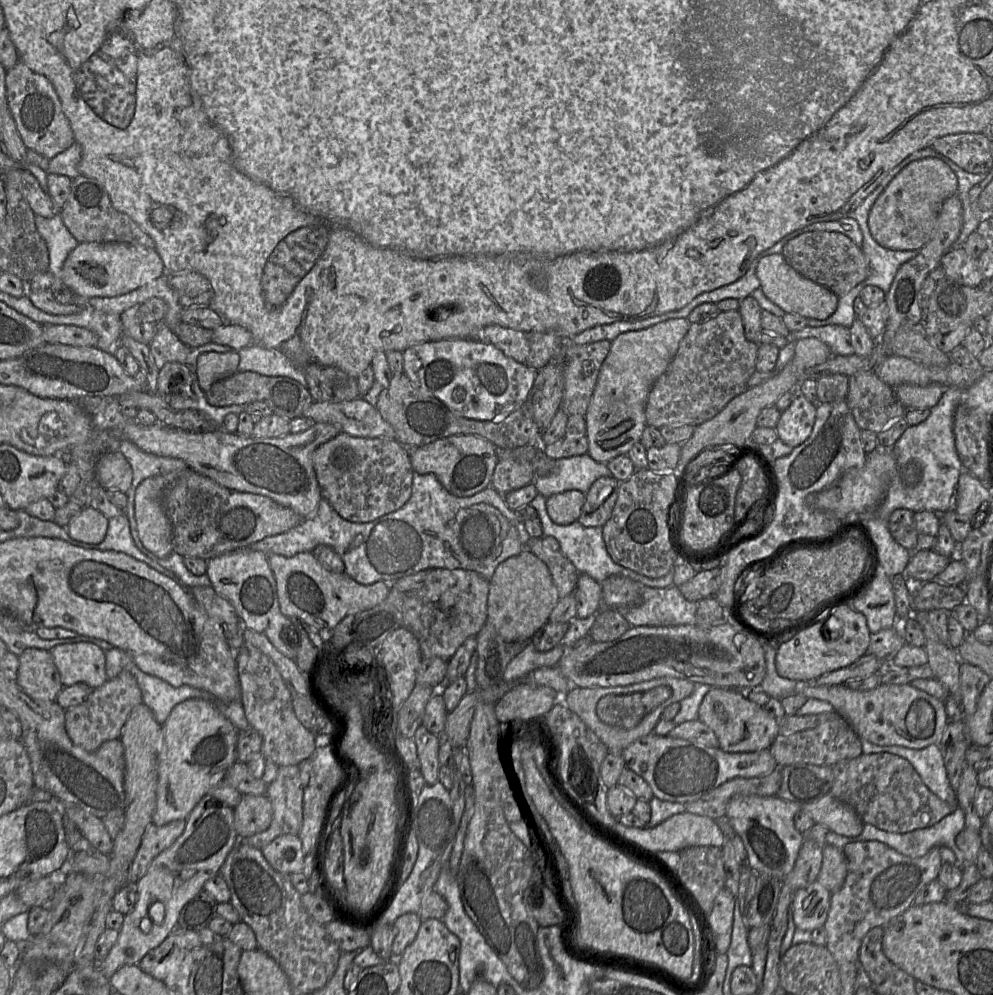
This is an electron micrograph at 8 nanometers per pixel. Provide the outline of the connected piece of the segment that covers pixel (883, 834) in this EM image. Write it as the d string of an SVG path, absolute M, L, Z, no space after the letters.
M956 808L952 813L945 816L938 823L928 828L916 829L907 833L893 833L880 830L873 825L864 823L862 832L858 836L846 837L829 831L826 835L825 842L826 844L833 845L842 849L849 843L860 841L878 841L896 850L898 853L911 858L922 857L934 847L948 847L952 849L956 854L956 864L959 866L963 866L963 856L961 851L957 848L955 841L957 835L965 828L965 813L962 809Z

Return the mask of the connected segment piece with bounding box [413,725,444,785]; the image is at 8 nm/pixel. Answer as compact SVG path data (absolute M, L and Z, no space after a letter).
M423 725L416 730L413 740L416 743L417 755L420 761L420 771L426 784L438 782L440 763L438 751L443 737L429 732Z

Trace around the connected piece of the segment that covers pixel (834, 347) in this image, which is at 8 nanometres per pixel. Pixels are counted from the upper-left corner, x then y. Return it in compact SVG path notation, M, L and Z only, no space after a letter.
M806 326L802 330L790 333L790 339L795 341L810 337L824 342L830 348L832 355L849 356L855 354L851 345L850 329L845 326Z

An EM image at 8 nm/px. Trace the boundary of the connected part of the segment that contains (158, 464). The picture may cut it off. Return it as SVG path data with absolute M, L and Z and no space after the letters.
M128 440L120 442L118 451L124 455L133 471L134 482L130 490L137 489L138 485L149 477L187 468L185 462L180 459L146 453Z

